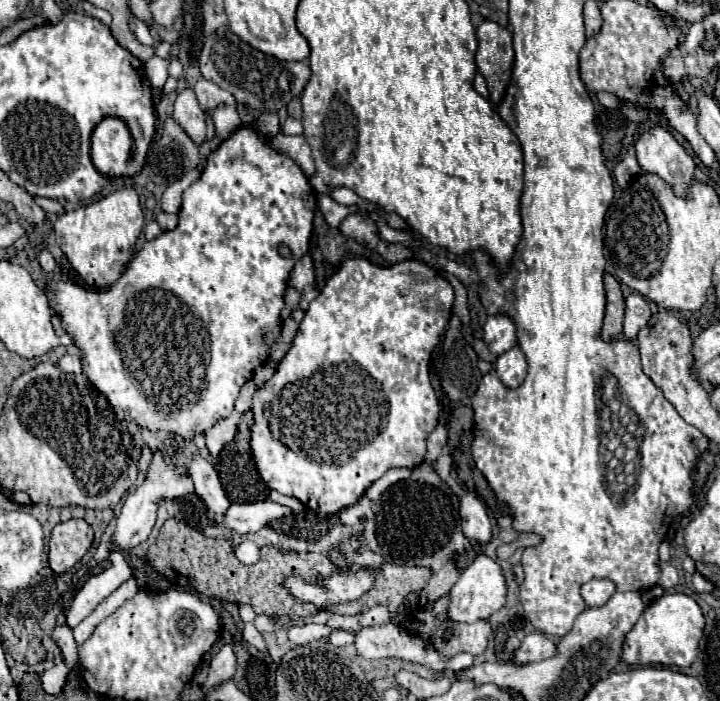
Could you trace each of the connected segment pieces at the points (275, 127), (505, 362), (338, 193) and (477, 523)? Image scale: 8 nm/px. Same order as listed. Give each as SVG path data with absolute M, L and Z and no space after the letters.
M261 112L257 118L257 130L263 136L277 136L279 134L279 116L275 112Z
M513 346L511 350L503 352L497 358L495 370L505 386L509 386L509 388L519 386L523 382L523 378L527 376L527 358L525 358L523 350L519 346Z
M339 186L339 188L333 188L331 190L331 194L329 194L335 202L339 202L339 204L359 204L361 202L361 198L353 192L353 190L349 190L349 188L343 188L343 186Z
M463 494L459 502L459 516L461 516L461 528L467 538L473 538L477 542L489 542L491 540L491 524L485 512L485 506L471 494Z

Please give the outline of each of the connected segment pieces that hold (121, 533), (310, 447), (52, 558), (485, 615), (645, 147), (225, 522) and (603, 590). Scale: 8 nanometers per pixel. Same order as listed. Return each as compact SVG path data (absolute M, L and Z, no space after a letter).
M159 448L157 452L153 452L153 460L149 464L145 482L141 486L137 486L137 490L133 494L129 494L123 504L123 510L117 518L117 528L115 528L111 550L129 550L129 548L145 542L147 536L151 534L151 528L157 518L157 504L165 498L179 498L179 496L185 496L191 492L193 492L193 484L191 484L191 478L189 478L189 472L185 470L185 466L173 464L173 456L167 452L167 448Z
M347 258L343 260L341 268L329 278L331 282L325 284L325 288L319 292L319 296L311 302L311 306L305 312L303 322L299 324L299 330L293 338L291 348L279 362L275 374L255 390L253 394L253 418L255 424L251 426L251 452L255 466L263 478L263 482L277 490L279 494L297 498L305 508L317 512L319 516L337 514L349 506L353 506L365 490L379 480L387 470L391 468L415 468L423 462L425 454L425 440L429 432L437 426L439 420L439 400L435 396L435 390L429 380L429 358L441 336L445 334L449 316L451 316L451 304L453 304L453 292L451 284L441 278L431 266L419 262L419 260L405 260L403 264L393 264L389 268L379 268L363 258Z
M65 522L57 524L49 538L49 566L63 574L75 566L89 550L89 532L65 532Z
M477 556L475 562L459 576L457 584L451 588L449 592L449 608L447 608L447 616L453 622L465 622L465 624L473 624L477 620L489 620L493 612L497 612L503 604L505 604L505 578L501 574L501 568L495 560L487 558L487 556Z
M655 126L635 142L637 162L643 172L657 174L679 198L687 198L695 178L695 162L683 146L661 126Z
M271 500L253 502L253 504L231 504L223 520L215 522L215 526L225 528L229 532L237 532L237 534L247 534L247 532L257 532L267 522L289 516L289 514L291 514L289 508L275 504Z
M591 580L581 586L581 596L589 608L603 606L615 594L615 586L611 580Z

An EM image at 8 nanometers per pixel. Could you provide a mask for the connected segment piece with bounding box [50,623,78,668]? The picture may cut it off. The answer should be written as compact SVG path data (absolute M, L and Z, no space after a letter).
M64 623L57 626L50 634L50 637L56 645L61 648L61 653L63 655L63 660L65 660L65 664L67 664L69 668L77 666L78 654L73 630Z

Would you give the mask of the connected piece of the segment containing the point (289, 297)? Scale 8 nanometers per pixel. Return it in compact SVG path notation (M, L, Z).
M287 288L287 292L285 292L285 306L283 306L283 310L281 310L281 320L289 318L291 312L293 312L297 306L299 306L299 292L295 292L295 288Z

